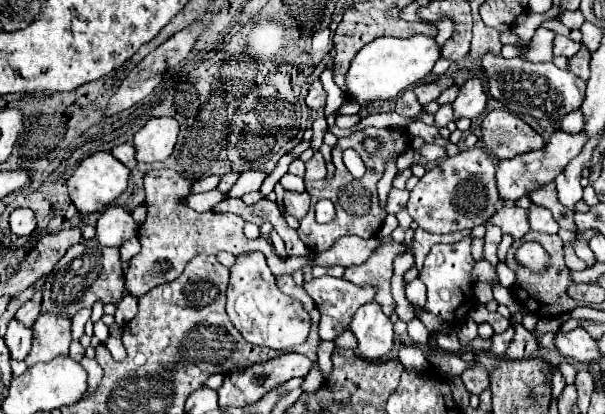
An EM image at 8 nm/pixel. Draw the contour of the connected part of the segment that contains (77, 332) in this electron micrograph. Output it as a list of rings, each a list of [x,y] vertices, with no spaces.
[[[84,308],[72,318],[72,338],[80,340],[84,336],[84,324],[90,320],[90,310]]]

